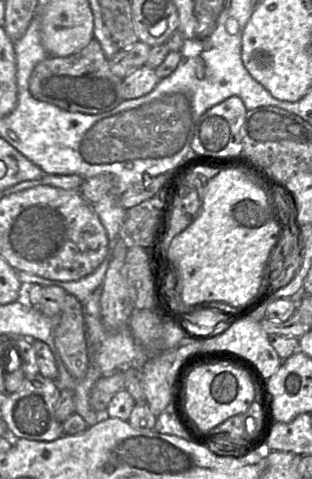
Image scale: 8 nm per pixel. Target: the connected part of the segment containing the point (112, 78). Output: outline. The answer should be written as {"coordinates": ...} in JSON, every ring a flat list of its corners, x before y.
{"coordinates":[[93,39,73,55,48,56,38,63,30,76,29,90,35,99,65,111,95,115,110,111,124,101,121,95,122,81,111,71,99,42]]}

